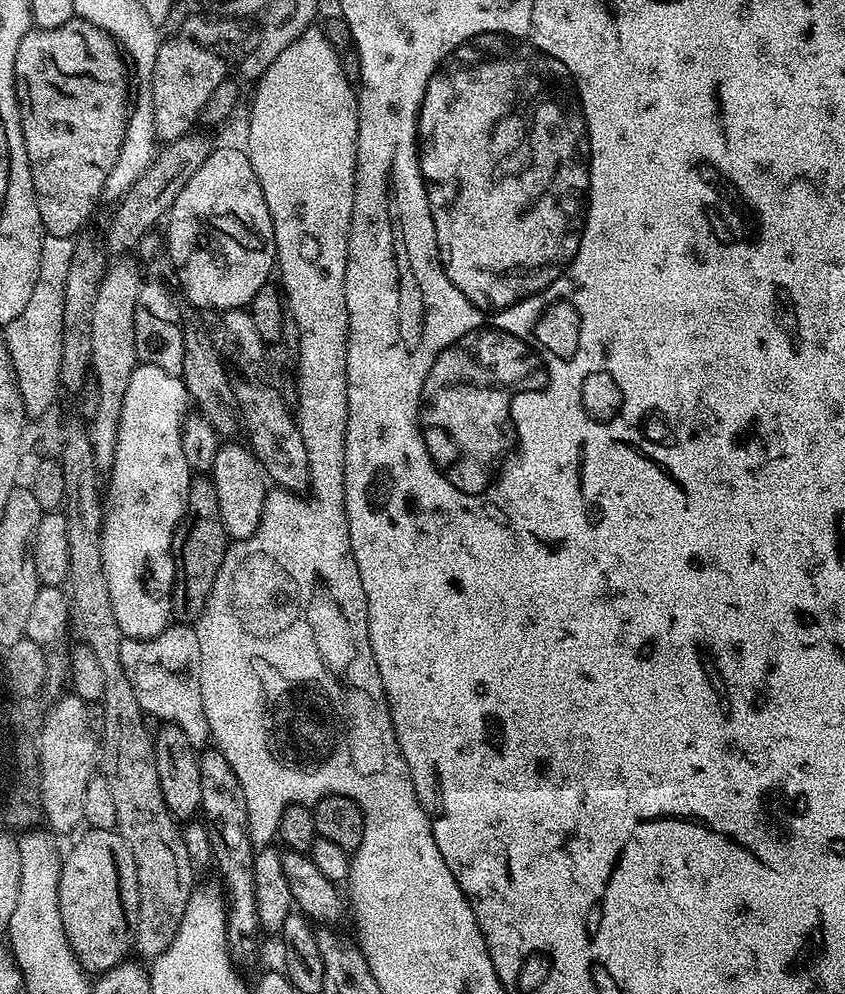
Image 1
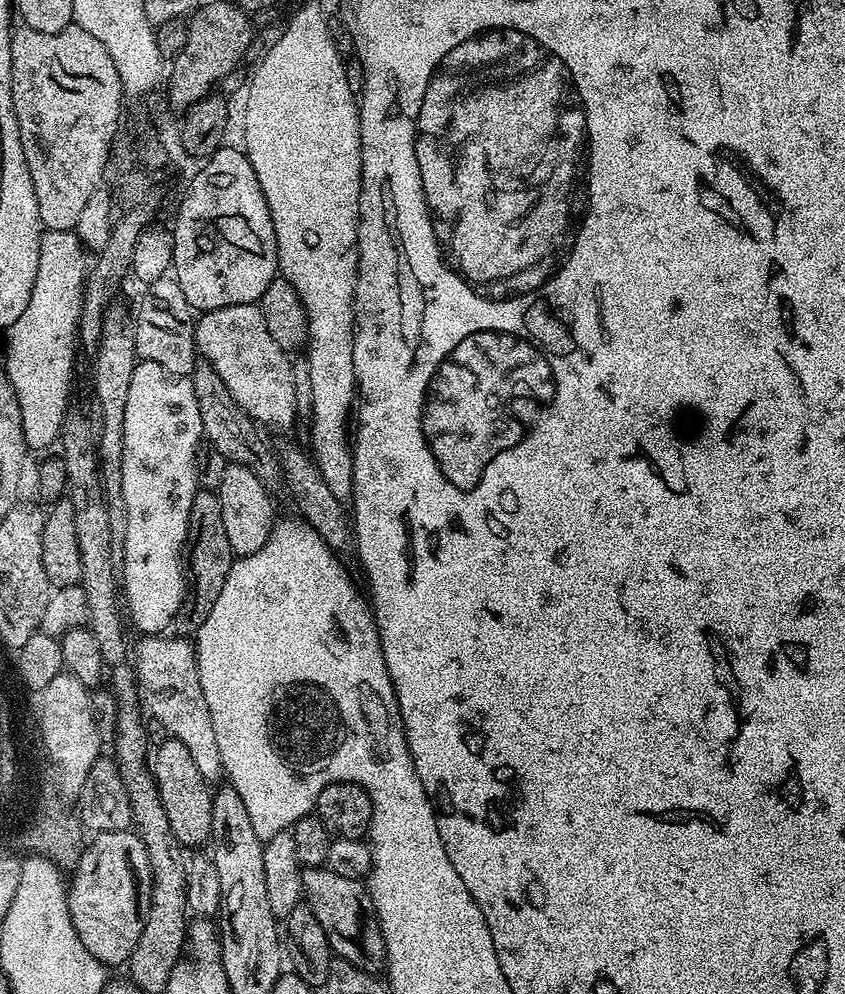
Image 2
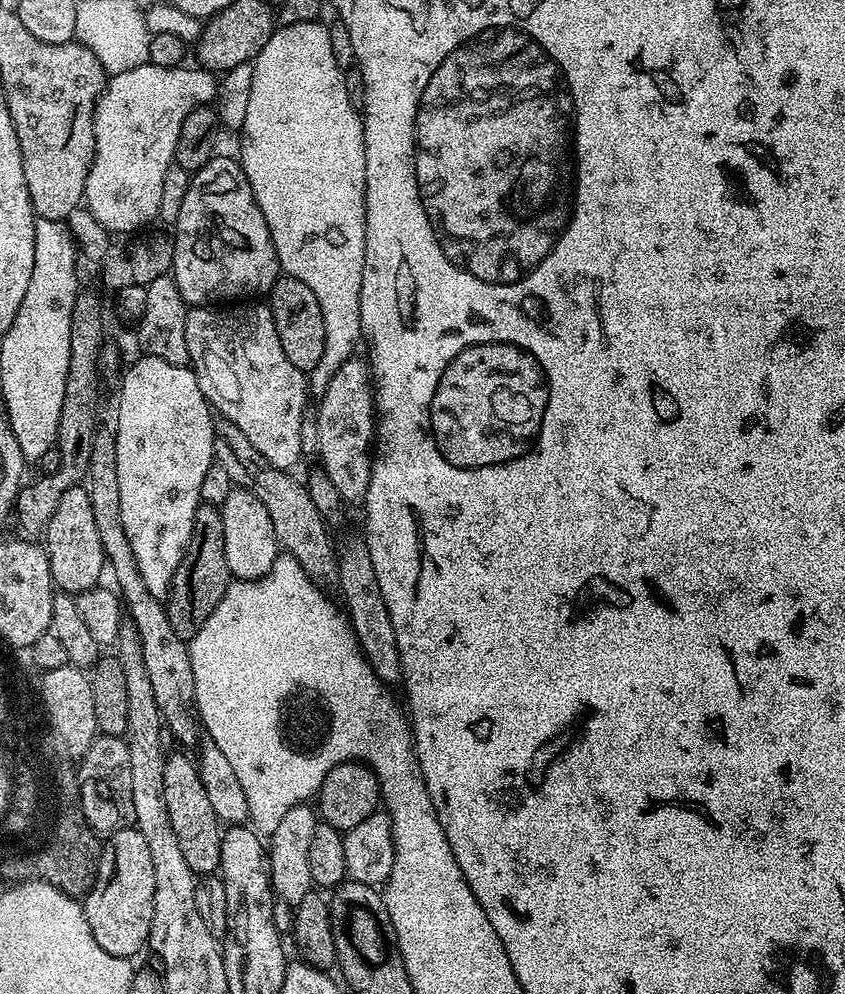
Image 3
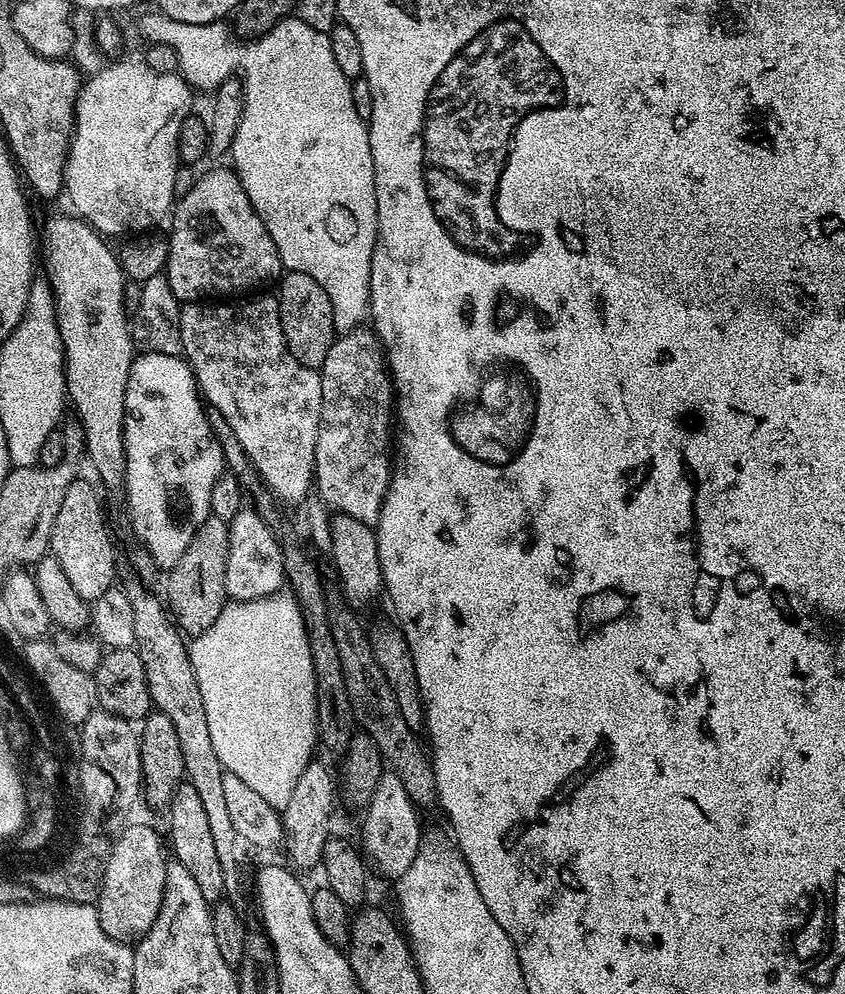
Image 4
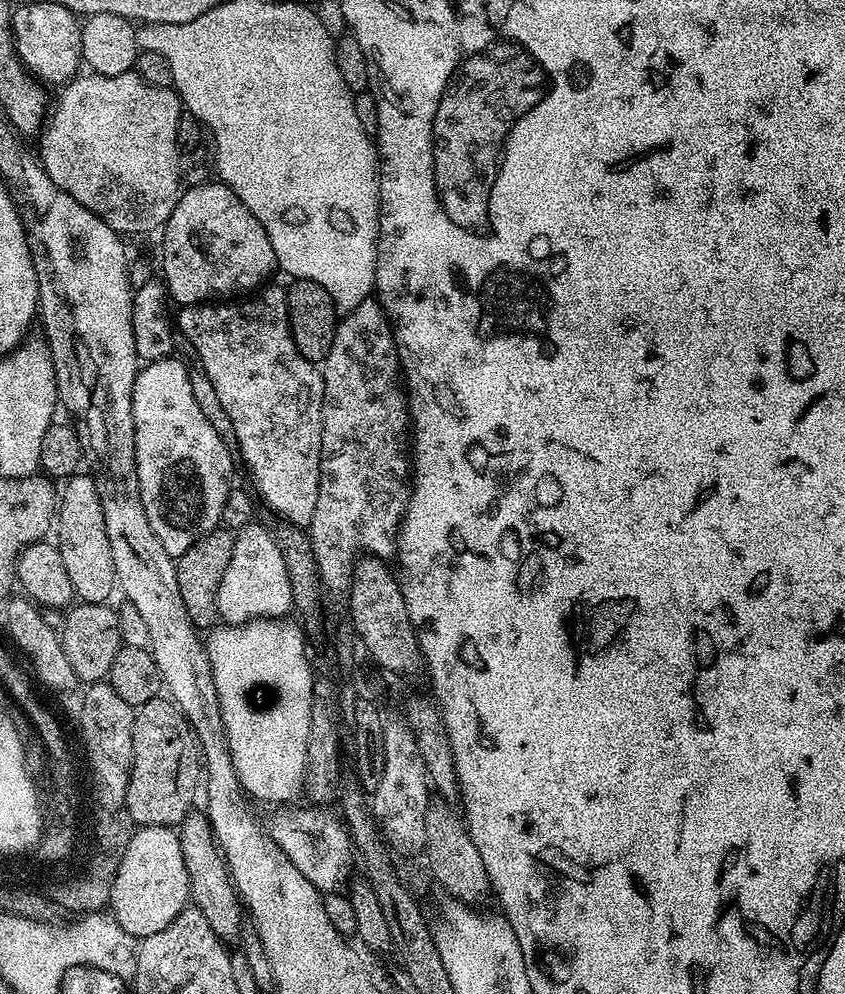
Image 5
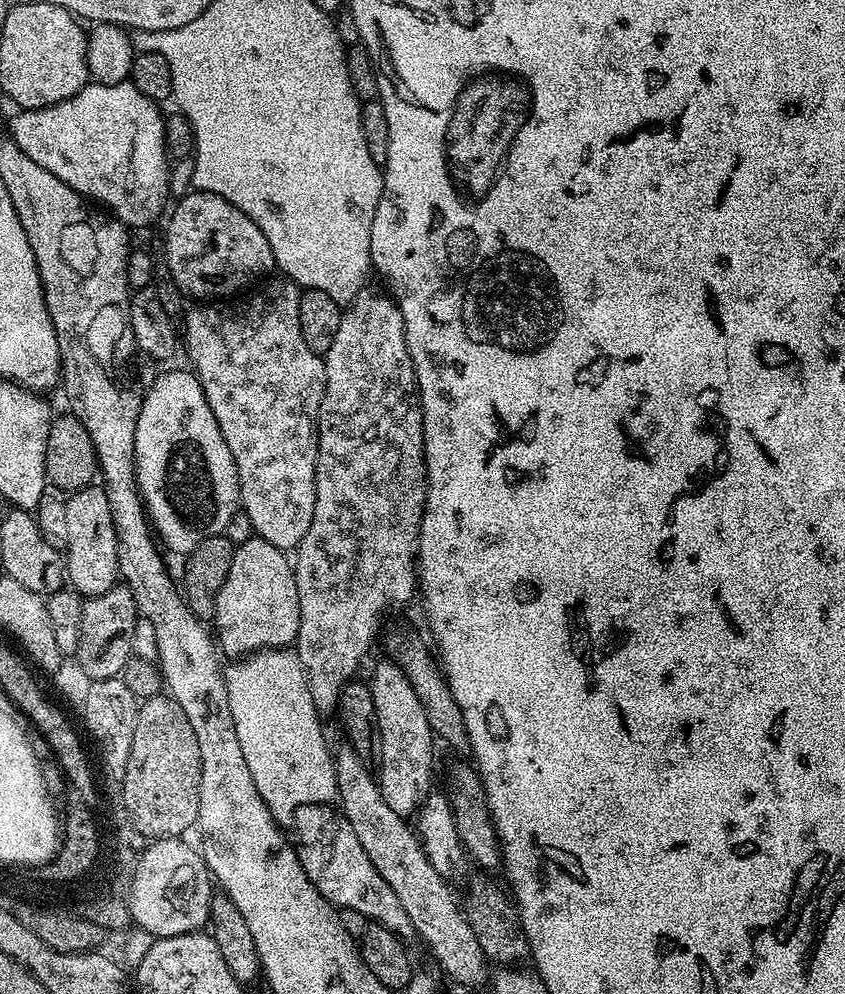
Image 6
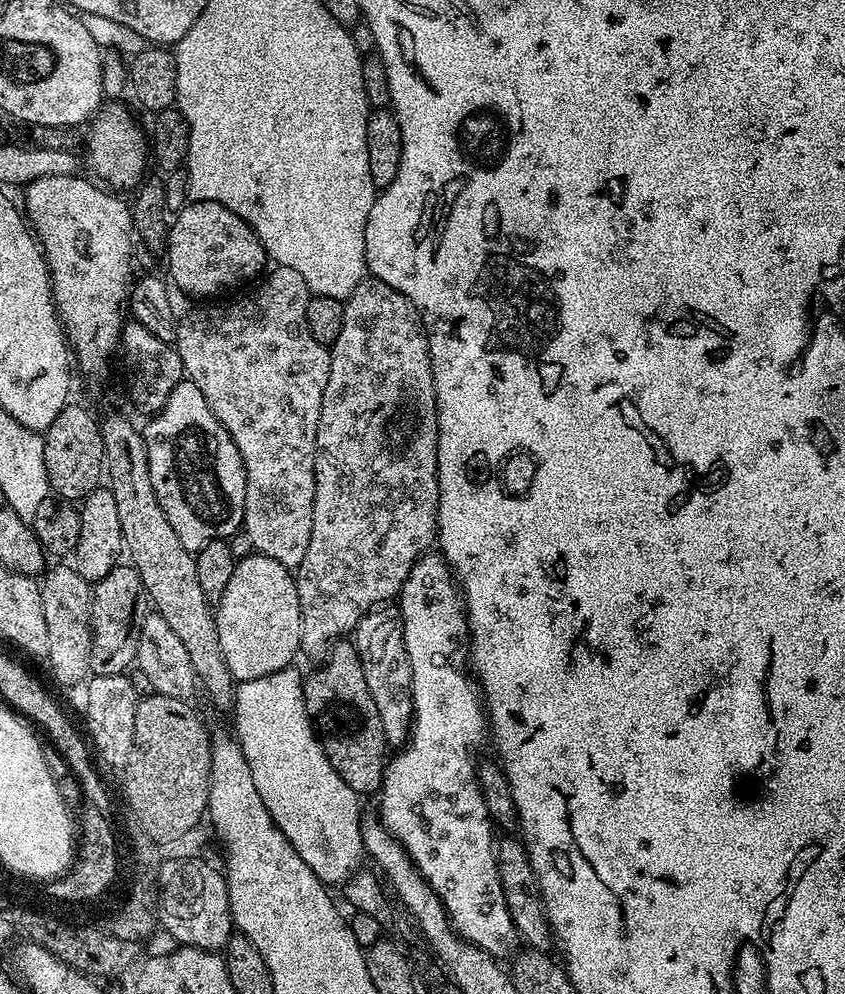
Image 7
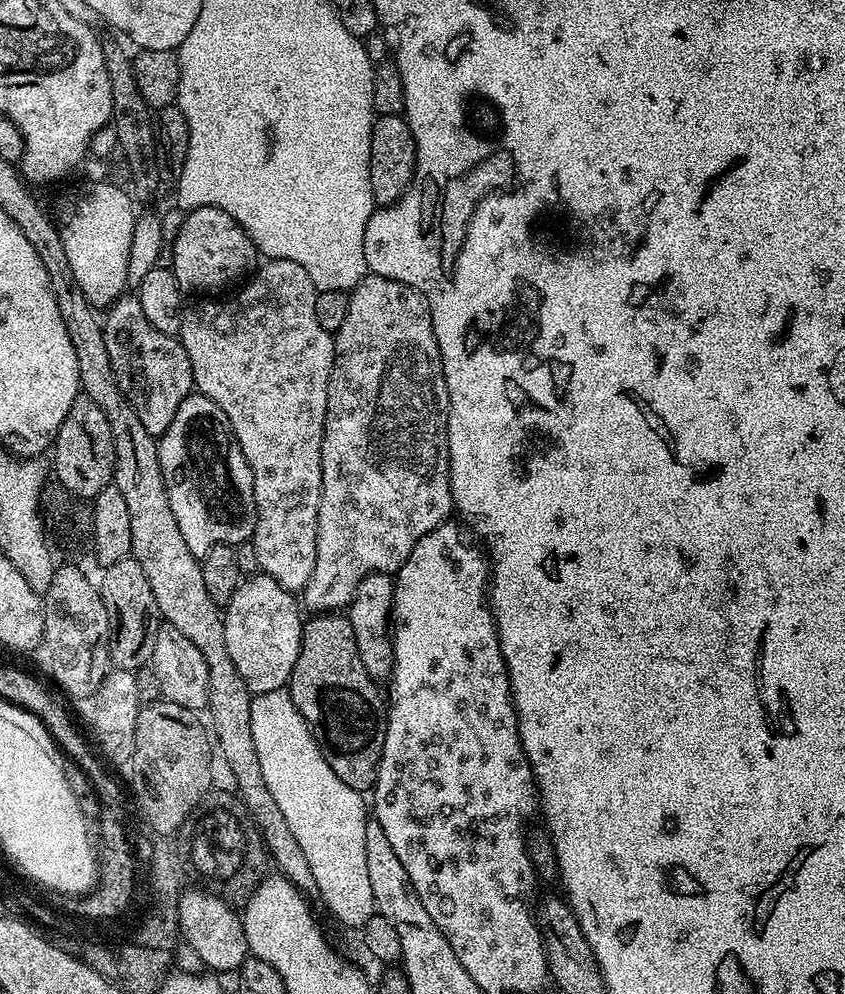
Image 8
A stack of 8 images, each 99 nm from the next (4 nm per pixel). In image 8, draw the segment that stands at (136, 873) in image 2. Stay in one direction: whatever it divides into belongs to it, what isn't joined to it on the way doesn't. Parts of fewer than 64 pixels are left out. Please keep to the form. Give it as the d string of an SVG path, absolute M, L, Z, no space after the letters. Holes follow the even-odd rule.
M189 888L181 891L177 902L179 935L183 943L194 946L195 952L202 958L205 969L216 974L235 973L250 955L241 913L229 904L224 896L210 892L212 890L188 890Z

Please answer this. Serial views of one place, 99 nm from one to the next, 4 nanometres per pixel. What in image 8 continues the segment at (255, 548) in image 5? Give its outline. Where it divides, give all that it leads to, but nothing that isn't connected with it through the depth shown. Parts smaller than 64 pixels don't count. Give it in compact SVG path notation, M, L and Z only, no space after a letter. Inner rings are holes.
M252 574L241 579L222 615L226 650L230 650L230 658L249 692L269 692L287 685L292 677L294 662L298 662L300 639L304 637L300 612L302 608L297 597L278 586L274 578Z

